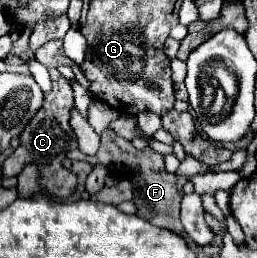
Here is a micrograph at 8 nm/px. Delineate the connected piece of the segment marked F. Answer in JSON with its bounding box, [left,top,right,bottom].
[84,128,184,236]

